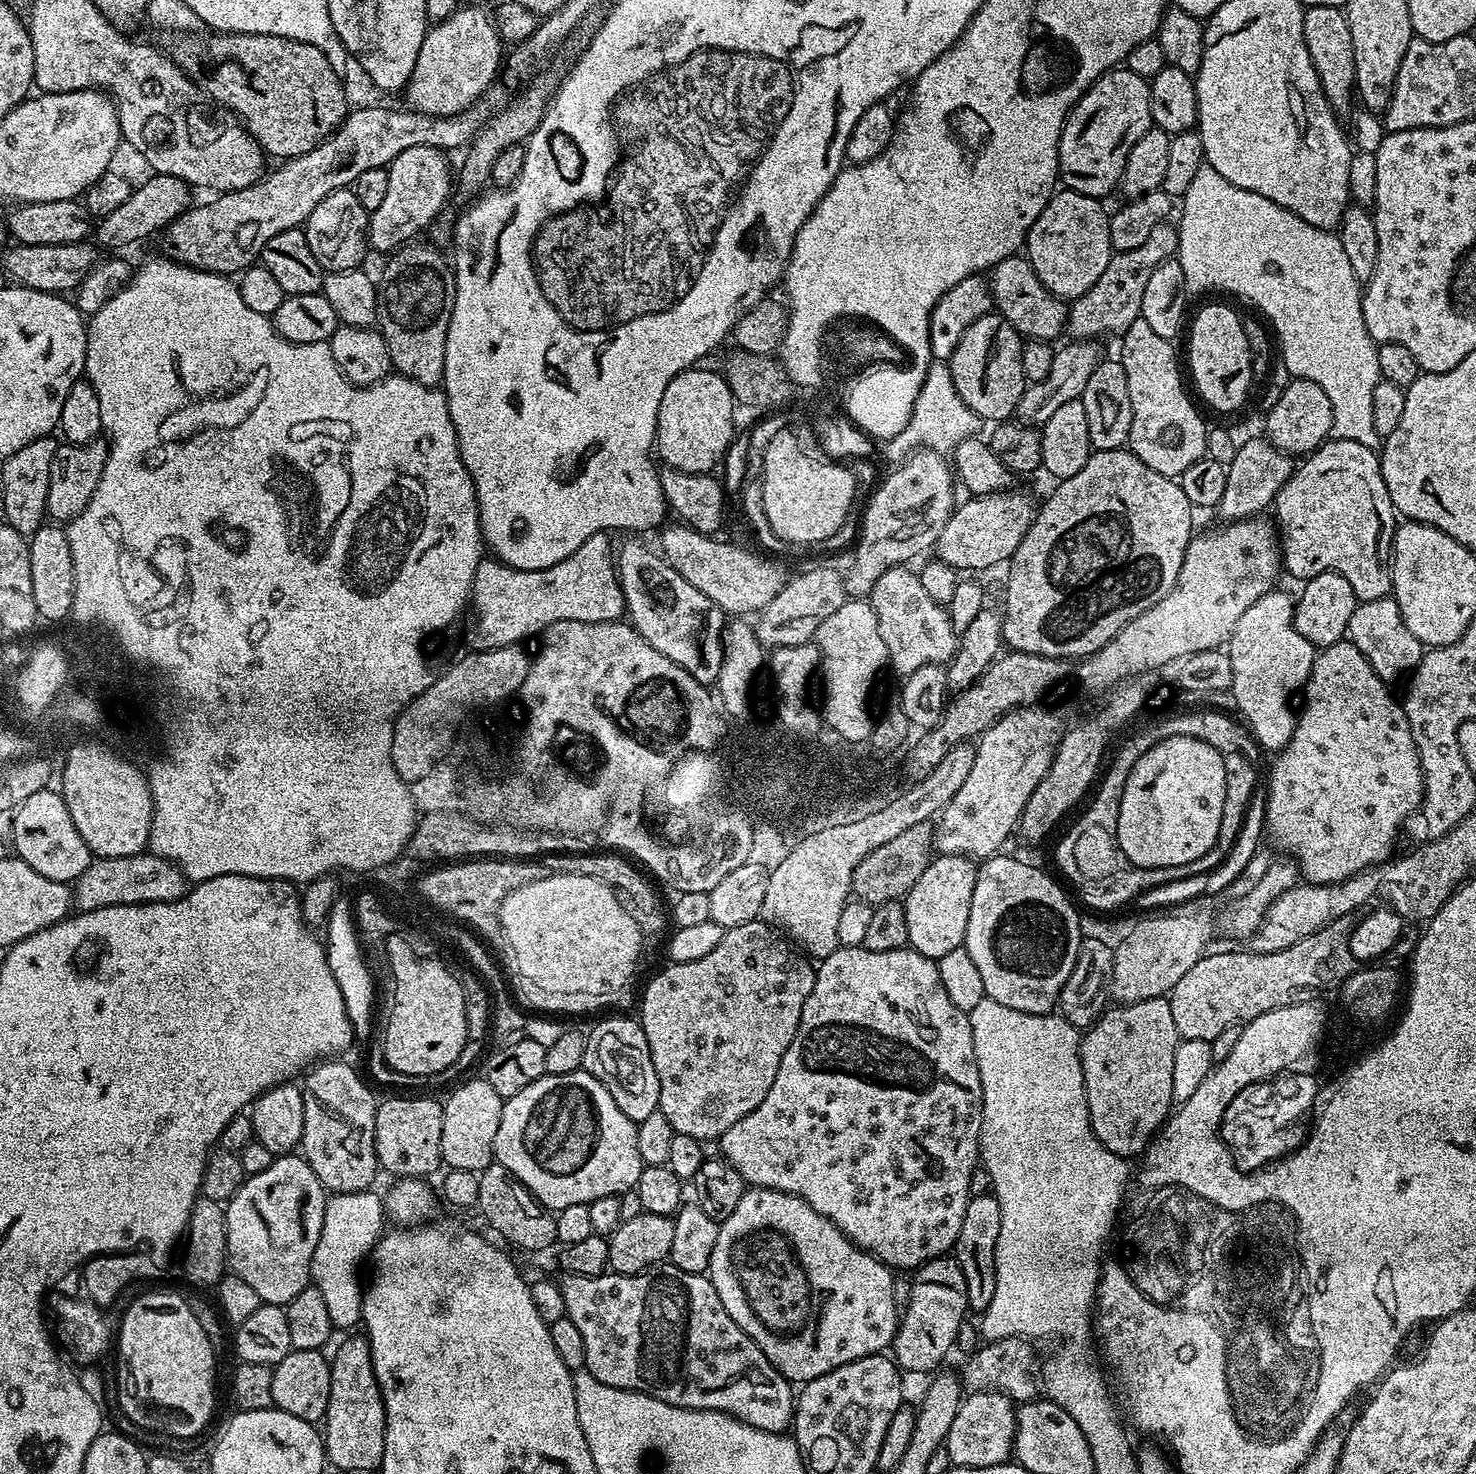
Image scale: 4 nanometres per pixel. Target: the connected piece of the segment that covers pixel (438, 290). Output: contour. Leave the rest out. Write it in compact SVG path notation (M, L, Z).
M409 242L396 249L387 257L388 265L381 270L378 275L376 286L376 318L378 321L378 331L386 338L386 346L390 346L390 358L392 359L393 369L399 375L410 376L412 379L424 384L428 388L437 387L444 379L444 367L446 366L446 334L450 330L450 318L454 314L454 298L456 297L456 273L453 265L444 261L444 256L432 244L416 244L420 242Z

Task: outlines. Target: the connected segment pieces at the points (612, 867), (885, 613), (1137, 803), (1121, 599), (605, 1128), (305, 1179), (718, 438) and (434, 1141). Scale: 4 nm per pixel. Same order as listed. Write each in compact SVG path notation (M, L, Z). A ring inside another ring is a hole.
M600 850L595 854L564 855L552 854L547 857L547 867L553 873L573 872L579 876L598 878L606 886L610 886L610 890L614 890L614 894L618 898L618 902L622 902L626 914L630 914L630 918L634 918L634 920L639 920L640 927L644 928L646 932L650 932L650 934L666 932L670 924L669 917L666 915L666 904L660 901L659 894L652 889L653 881L631 859L609 850Z
M897 566L887 568L874 582L870 593L870 603L874 614L878 614L878 631L882 633L882 642L886 642L888 664L900 678L914 674L914 670L922 670L927 664L947 665L958 647L958 633L948 617L948 609L943 604L934 602L930 594L926 594L919 575L911 572L911 567Z
M1166 738L1160 740L1130 770L1122 790L1119 846L1126 858L1138 867L1175 868L1182 870L1190 862L1205 856L1216 845L1224 817L1226 802L1226 766L1224 753L1214 750L1198 738Z
M1115 448L1109 452L1093 451L1086 466L1082 466L1078 474L1059 481L1055 486L1057 488L1045 498L1044 505L1042 503L1039 505L1037 514L1032 519L1030 530L1026 530L1018 550L1010 561L1008 585L1002 596L1004 598L1004 608L1002 607L1004 643L1013 652L1057 658L1069 658L1068 656L1083 658L1092 652L1097 652L1102 646L1106 646L1106 642L1110 642L1110 638L1114 638L1114 634L1118 634L1118 630L1122 630L1126 622L1138 618L1138 614L1150 610L1150 606L1154 606L1162 598L1166 598L1166 594L1170 594L1182 570L1188 544L1194 535L1194 529L1192 529L1194 509L1186 498L1186 494L1182 494L1182 486L1179 482L1173 477L1158 474L1158 470L1150 470L1146 462L1142 462L1131 450L1124 448Z
M581 1070L561 1076L545 1074L530 1082L526 1090L518 1090L518 1094L505 1099L502 1122L498 1122L498 1134L494 1138L494 1160L506 1166L518 1182L529 1188L537 1202L549 1210L589 1205L598 1198L620 1196L635 1189L640 1172L646 1167L638 1152L636 1126L637 1121L626 1118L626 1114L618 1110L618 1102L610 1098L610 1090L589 1072Z
M300 1154L276 1156L272 1165L262 1174L247 1177L232 1199L227 1201L226 1246L228 1247L228 1268L242 1282L247 1282L265 1304L287 1306L304 1288L309 1287L312 1278L314 1246L318 1246L318 1234L322 1234L324 1201L326 1189L319 1178L310 1170L307 1160Z
M693 366L679 372L666 386L658 406L654 452L667 467L677 472L711 473L732 444L734 401L728 381L719 371Z
M396 1096L393 1100L381 1099L376 1106L374 1122L374 1146L376 1163L392 1175L431 1177L431 1172L439 1173L442 1168L442 1118L444 1105L438 1099L427 1100L424 1096Z

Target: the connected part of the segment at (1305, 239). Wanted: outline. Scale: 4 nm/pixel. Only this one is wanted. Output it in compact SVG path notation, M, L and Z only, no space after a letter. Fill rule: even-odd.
M1207 162L1200 167L1198 174L1194 174L1194 182L1190 182L1190 190L1186 190L1182 204L1184 209L1178 219L1178 259L1185 289L1192 293L1221 288L1249 300L1270 325L1278 341L1279 359L1286 362L1289 377L1322 386L1326 398L1330 398L1331 439L1362 442L1362 446L1379 449L1382 438L1378 430L1374 430L1373 412L1374 386L1378 386L1381 380L1378 345L1366 330L1360 301L1362 284L1356 280L1353 267L1342 251L1339 235L1335 231L1327 232L1318 226L1310 226L1310 222L1270 202L1270 198L1262 198L1262 194L1254 194L1226 182L1226 178L1222 178L1222 174Z

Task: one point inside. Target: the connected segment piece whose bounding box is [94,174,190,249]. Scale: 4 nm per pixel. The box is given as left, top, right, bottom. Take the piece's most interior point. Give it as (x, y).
(152, 206)

